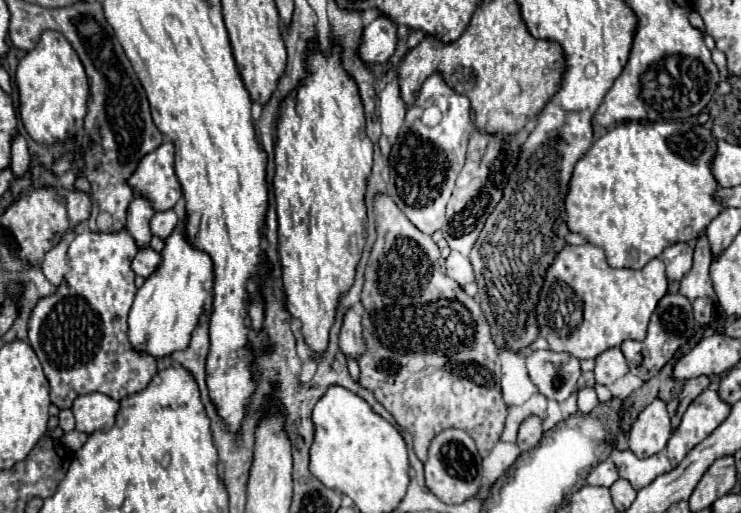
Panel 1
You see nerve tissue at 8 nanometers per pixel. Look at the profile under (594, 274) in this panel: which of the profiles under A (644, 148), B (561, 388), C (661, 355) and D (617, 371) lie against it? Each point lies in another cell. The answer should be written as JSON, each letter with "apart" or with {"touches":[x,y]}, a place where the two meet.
{"A":{"touches":[619,267]},"B":{"touches":[566,352]},"C":{"touches":[647,324]},"D":{"touches":[607,349]}}

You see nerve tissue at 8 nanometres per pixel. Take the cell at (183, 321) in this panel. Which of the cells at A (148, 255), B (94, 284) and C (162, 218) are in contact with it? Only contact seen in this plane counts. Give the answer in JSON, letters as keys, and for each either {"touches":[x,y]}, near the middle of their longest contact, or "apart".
{"A":{"touches":[157,266]},"B":{"touches":[127,332]},"C":{"touches":[173,232]}}

